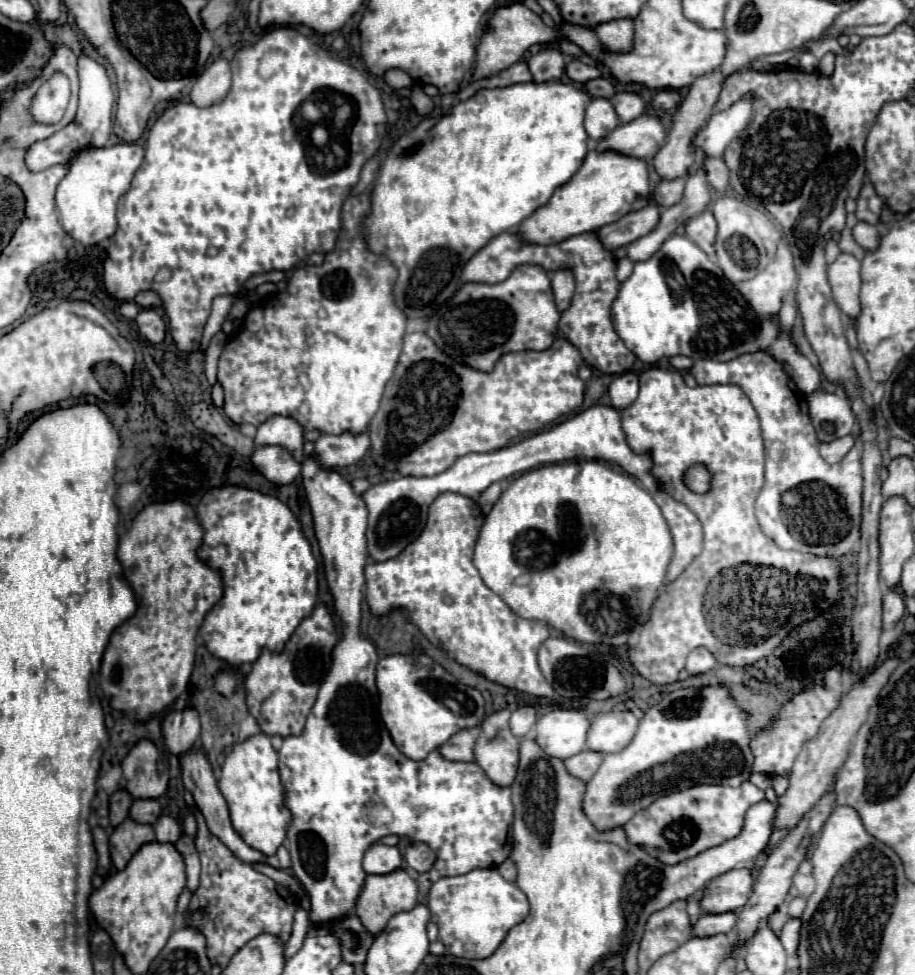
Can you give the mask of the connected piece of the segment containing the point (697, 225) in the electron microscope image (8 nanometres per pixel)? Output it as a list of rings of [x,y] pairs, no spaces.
[[[704,211],[696,217],[692,217],[686,223],[686,237],[692,239],[702,251],[706,251],[710,257],[714,257],[714,241],[716,241],[716,219],[710,211]]]

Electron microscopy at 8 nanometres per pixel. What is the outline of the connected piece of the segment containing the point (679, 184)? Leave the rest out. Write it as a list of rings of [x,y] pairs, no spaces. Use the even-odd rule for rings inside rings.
[[[672,179],[672,181],[660,181],[660,185],[654,191],[654,199],[660,207],[672,207],[676,205],[684,195],[686,179]]]

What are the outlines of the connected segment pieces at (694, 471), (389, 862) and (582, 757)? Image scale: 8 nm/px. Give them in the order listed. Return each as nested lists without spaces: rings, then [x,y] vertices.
[[[692,465],[686,473],[684,473],[684,483],[688,489],[692,489],[694,493],[706,493],[710,491],[710,481],[712,475],[704,465]]]
[[[374,843],[366,855],[364,855],[364,871],[374,873],[374,875],[384,875],[392,873],[398,867],[402,867],[402,855],[398,847],[384,845],[384,843]]]
[[[586,749],[586,751],[582,751],[582,753],[574,755],[574,757],[568,757],[568,759],[564,761],[564,765],[566,765],[566,769],[568,769],[570,775],[588,781],[588,779],[592,779],[592,775],[598,771],[602,759],[604,759],[604,753]]]

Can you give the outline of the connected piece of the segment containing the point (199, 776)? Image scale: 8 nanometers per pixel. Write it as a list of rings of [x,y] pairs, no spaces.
[[[190,749],[190,751],[186,751],[184,755],[180,755],[180,765],[182,765],[182,783],[184,783],[184,787],[194,795],[194,801],[196,801],[198,809],[202,811],[202,815],[204,815],[204,819],[206,819],[206,825],[208,825],[208,829],[212,831],[212,835],[216,835],[216,837],[218,837],[240,861],[244,861],[244,863],[256,863],[256,861],[260,861],[260,863],[268,863],[268,865],[272,865],[272,867],[276,867],[276,869],[290,869],[292,863],[290,863],[290,853],[288,853],[286,847],[280,847],[280,849],[276,851],[276,855],[266,857],[266,855],[258,853],[256,849],[248,847],[248,845],[240,839],[240,835],[234,831],[234,827],[232,827],[232,823],[230,823],[230,815],[228,815],[226,801],[224,801],[224,797],[222,797],[222,793],[220,793],[220,789],[218,789],[218,783],[216,783],[216,779],[214,779],[214,773],[212,773],[212,765],[210,765],[210,761],[208,761],[208,755],[206,755],[202,749]]]

